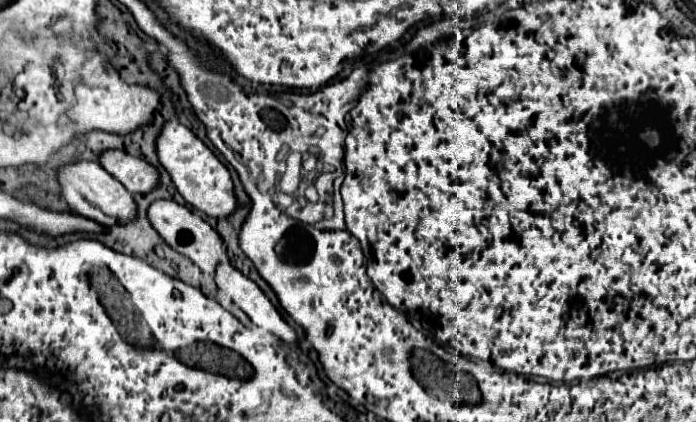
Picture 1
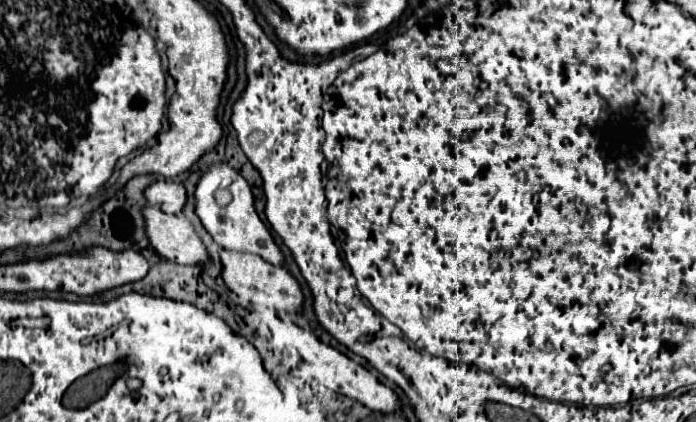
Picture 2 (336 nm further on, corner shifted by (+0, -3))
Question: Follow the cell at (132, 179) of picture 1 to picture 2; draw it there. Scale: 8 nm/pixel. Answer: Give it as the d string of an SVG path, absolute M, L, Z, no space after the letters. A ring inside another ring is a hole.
M158 181L148 187L146 199L148 199L148 205L160 207L160 211L164 213L180 215L186 205L186 189L182 183Z

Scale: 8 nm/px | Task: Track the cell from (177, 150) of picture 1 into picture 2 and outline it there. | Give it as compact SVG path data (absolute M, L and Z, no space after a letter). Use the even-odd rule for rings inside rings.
M226 163L224 165L214 165L198 181L198 187L196 187L196 215L200 217L206 231L214 237L214 241L220 243L222 247L236 249L236 251L242 251L242 253L254 253L270 265L284 267L284 255L282 255L280 247L274 243L270 231L260 221L256 209L254 209L254 195L250 191L250 185L230 165L226 165Z

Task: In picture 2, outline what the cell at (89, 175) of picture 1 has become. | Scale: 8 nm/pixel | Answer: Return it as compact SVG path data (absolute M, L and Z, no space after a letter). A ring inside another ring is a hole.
M150 205L144 207L142 215L146 219L148 239L162 257L180 265L208 263L208 249L188 219L168 215Z

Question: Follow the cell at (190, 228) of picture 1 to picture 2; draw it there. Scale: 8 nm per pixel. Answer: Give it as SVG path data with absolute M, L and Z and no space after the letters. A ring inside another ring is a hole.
M224 251L222 265L224 265L224 269L222 269L224 283L240 299L246 299L256 307L268 307L268 309L274 307L284 313L302 313L304 293L302 293L298 281L286 269L274 267L256 255L238 253L238 251Z

